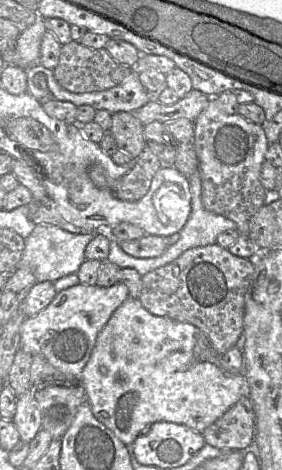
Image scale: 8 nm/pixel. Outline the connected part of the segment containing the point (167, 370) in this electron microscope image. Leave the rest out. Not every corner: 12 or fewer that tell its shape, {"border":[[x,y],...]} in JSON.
{"border":[[128,297],[81,376],[125,445],[242,396],[196,326]]}

